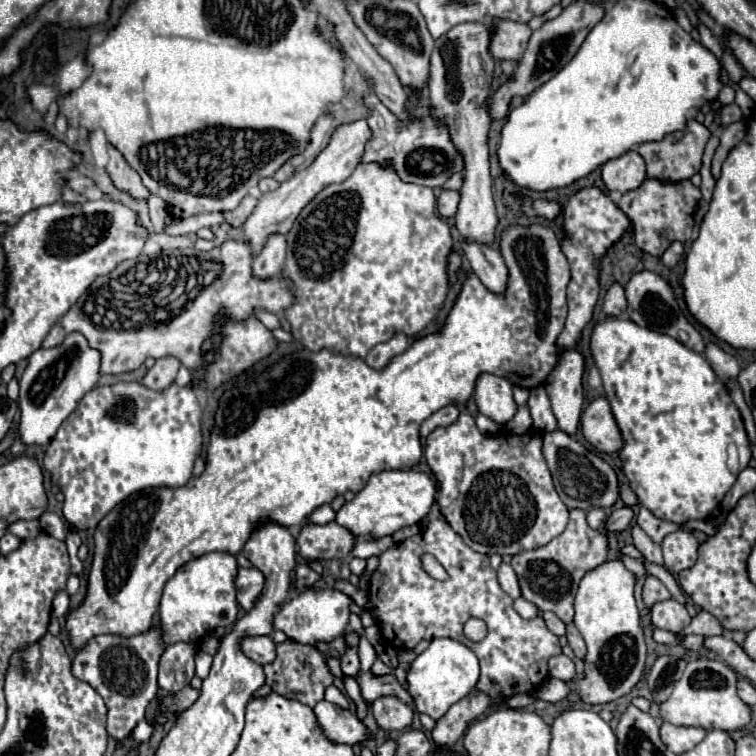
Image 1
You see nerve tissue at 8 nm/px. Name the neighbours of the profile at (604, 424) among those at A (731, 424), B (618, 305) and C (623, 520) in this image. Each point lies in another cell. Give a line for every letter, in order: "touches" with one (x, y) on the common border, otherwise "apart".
A: touches (616, 423)
B: apart
C: apart

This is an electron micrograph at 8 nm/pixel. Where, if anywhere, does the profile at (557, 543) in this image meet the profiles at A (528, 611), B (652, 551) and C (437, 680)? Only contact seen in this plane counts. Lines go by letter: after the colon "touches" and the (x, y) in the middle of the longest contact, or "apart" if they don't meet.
A: touches (531, 603)
B: apart
C: apart

